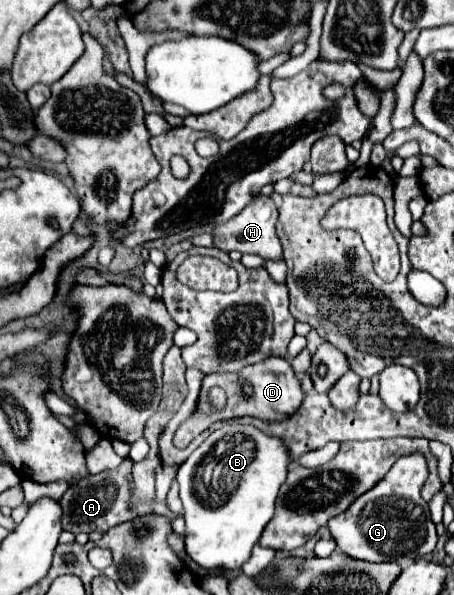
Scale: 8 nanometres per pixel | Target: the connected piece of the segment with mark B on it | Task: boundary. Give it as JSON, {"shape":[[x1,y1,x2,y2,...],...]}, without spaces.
{"shape":[[223,424,181,464,177,482,181,486,183,516,187,522,185,550,187,554,207,570,239,570,251,556,251,548,257,544,263,528,275,514,275,500,283,480,287,478,287,466,291,458,281,438,269,436,253,426]]}

